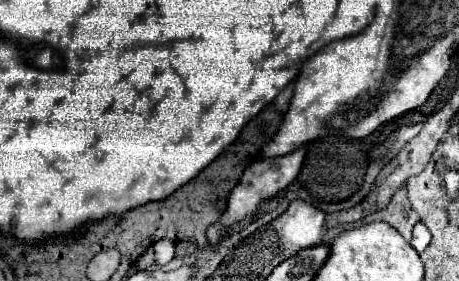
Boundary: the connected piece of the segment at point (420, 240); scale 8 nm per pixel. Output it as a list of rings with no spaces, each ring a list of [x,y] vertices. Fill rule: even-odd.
[[[419,221],[419,223],[415,225],[415,229],[413,229],[413,241],[411,241],[411,245],[413,245],[413,249],[417,249],[419,253],[423,253],[429,243],[431,243],[431,233],[429,233],[429,229],[425,227],[425,223]]]

